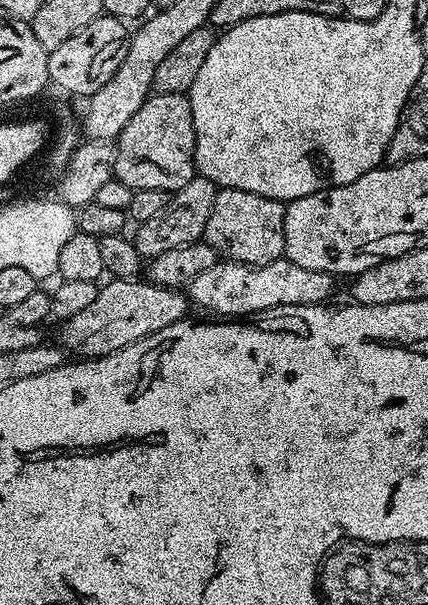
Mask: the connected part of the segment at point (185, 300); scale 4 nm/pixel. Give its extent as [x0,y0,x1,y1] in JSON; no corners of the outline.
[58,278,190,359]

